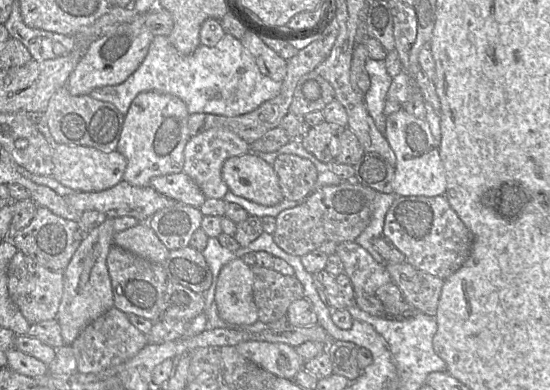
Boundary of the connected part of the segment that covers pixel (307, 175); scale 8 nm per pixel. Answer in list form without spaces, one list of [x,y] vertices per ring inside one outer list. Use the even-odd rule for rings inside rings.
[[[281,154],[273,167],[285,199],[299,201],[313,193],[318,173],[308,159],[294,154]]]

